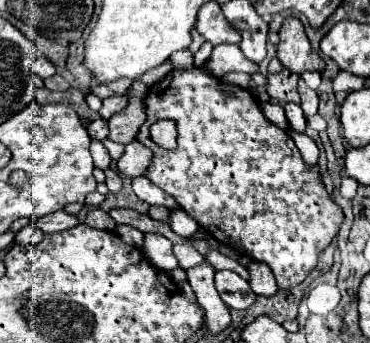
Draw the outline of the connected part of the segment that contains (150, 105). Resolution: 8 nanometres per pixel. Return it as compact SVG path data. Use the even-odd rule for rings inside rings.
M179 69L165 75L159 83L149 87L145 97L147 121L137 133L137 141L153 151L153 161L145 177L169 193L201 227L205 227L219 243L233 247L239 255L251 261L267 263L277 279L281 291L291 291L317 267L319 253L339 233L343 223L343 209L325 189L319 165L307 165L287 131L273 125L261 111L259 99L239 85L215 79L207 71ZM171 119L177 125L177 149L165 151L149 137L149 127L155 121Z

